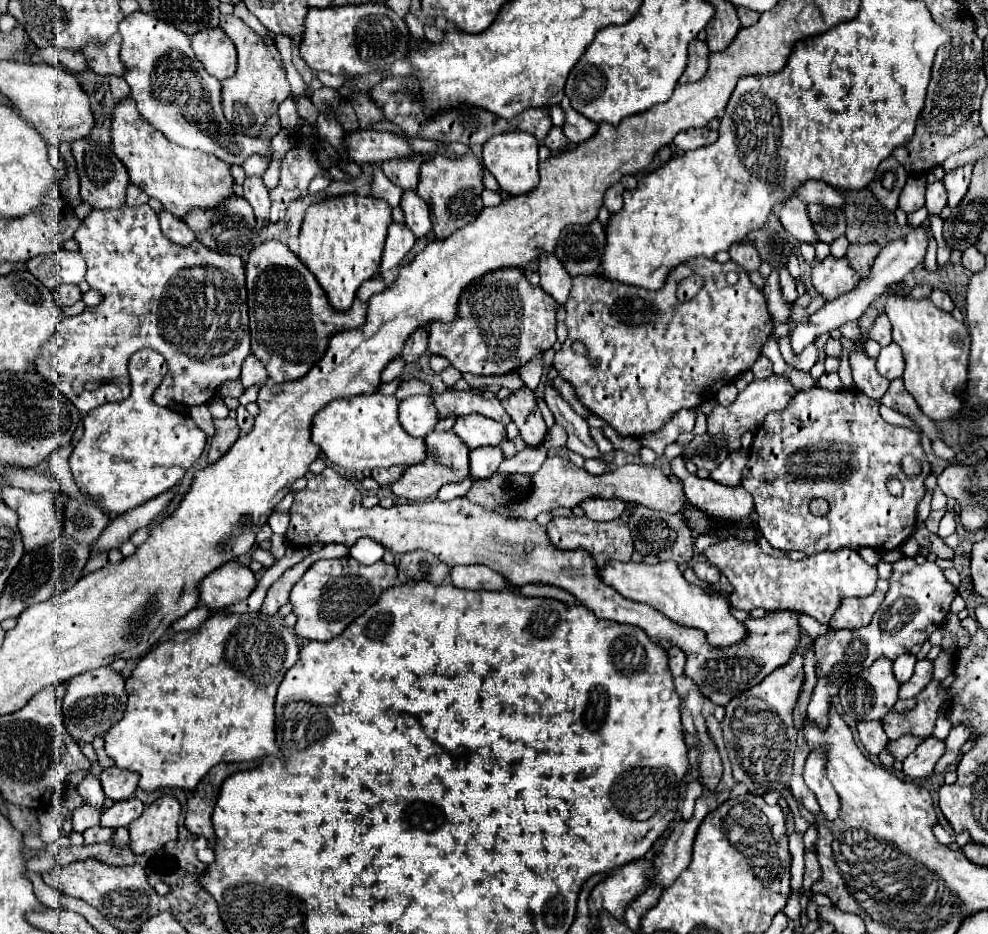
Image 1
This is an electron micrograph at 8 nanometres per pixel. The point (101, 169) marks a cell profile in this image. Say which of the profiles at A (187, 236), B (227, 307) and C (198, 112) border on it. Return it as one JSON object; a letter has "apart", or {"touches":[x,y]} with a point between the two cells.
{"A":"apart","B":{"touches":[108,207]},"C":"apart"}

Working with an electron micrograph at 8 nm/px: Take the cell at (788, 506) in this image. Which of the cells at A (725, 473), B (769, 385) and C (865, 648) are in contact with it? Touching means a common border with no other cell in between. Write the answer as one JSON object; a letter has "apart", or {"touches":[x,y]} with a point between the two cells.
{"A":{"touches":[744,468]},"B":{"touches":[775,410]},"C":{"touches":[890,550]}}

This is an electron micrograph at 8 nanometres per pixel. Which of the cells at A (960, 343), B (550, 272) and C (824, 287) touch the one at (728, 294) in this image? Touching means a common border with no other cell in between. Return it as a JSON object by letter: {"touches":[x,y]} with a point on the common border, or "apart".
{"A":"apart","B":{"touches":[569,291]},"C":"apart"}

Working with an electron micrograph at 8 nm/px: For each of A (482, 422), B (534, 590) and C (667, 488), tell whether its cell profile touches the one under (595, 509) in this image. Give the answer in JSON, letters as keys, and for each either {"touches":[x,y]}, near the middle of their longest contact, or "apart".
{"A":"apart","B":"apart","C":{"touches":[602,497]}}

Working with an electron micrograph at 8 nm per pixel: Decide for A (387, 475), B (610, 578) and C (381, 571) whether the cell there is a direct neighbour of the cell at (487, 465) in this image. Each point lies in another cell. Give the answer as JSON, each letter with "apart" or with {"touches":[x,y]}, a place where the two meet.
{"A":"apart","B":"apart","C":"apart"}

